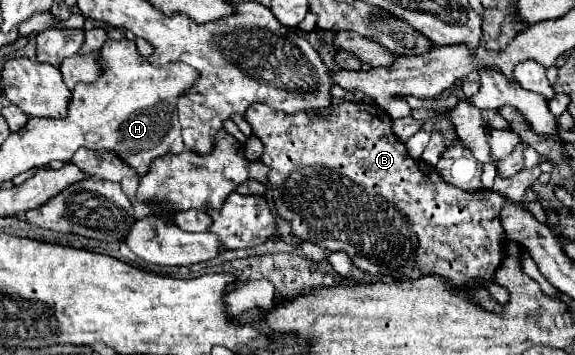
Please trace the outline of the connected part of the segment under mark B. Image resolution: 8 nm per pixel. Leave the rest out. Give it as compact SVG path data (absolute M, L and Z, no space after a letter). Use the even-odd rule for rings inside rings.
M254 102L246 114L244 120L252 126L254 136L258 136L264 142L264 154L262 154L262 162L270 168L268 172L268 182L272 184L272 200L276 206L276 214L286 220L292 226L292 234L300 240L318 244L320 248L326 250L344 250L350 260L354 262L356 268L360 268L362 272L370 274L370 276L386 276L390 280L416 280L428 274L438 274L444 278L450 278L452 286L456 292L470 292L474 300L480 300L480 304L486 310L500 310L502 306L490 298L490 294L480 286L480 280L484 282L492 282L498 268L502 266L502 258L504 258L504 228L502 222L498 218L504 196L500 196L494 190L478 190L478 192L464 192L464 190L456 190L454 186L450 186L448 182L442 180L442 176L426 162L422 160L412 160L406 152L404 142L392 132L392 118L376 104L364 104L364 102L342 102L342 104L334 104L326 110L320 112L296 112L296 114L286 114L286 112L276 112L272 108L268 108L262 102Z

